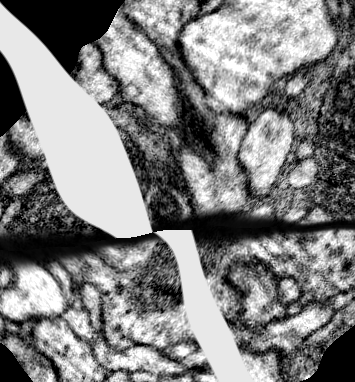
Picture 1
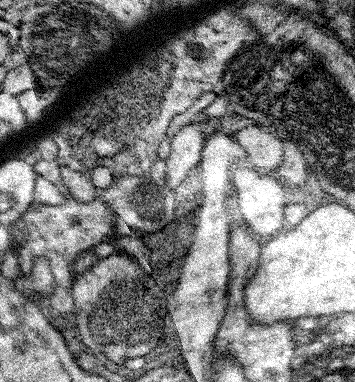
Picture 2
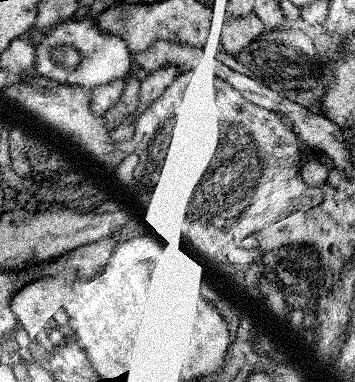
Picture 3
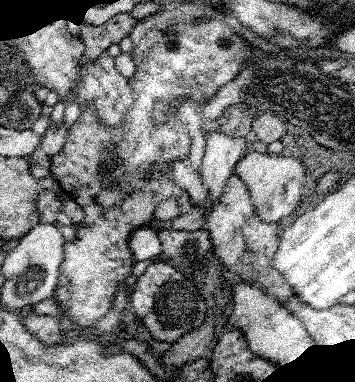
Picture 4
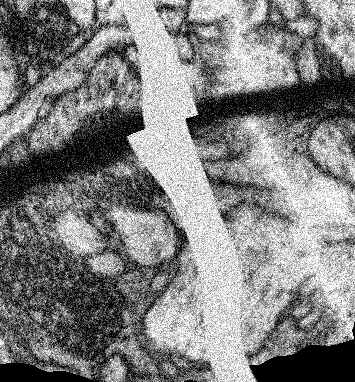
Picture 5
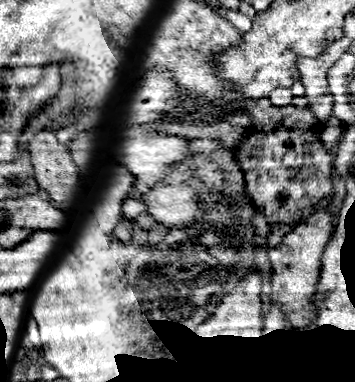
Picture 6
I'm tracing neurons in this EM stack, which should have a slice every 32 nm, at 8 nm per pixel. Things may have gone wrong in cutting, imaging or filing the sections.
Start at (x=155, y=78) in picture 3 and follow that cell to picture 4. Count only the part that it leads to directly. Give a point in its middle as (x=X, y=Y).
(x=71, y=208)

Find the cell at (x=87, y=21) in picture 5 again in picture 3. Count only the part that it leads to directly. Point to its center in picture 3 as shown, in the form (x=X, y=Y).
(x=233, y=36)

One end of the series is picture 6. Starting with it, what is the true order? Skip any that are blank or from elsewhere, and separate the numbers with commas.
6, 4, 1, 5, 3, 2

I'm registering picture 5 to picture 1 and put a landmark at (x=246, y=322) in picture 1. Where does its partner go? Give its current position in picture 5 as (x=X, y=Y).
(x=19, y=134)

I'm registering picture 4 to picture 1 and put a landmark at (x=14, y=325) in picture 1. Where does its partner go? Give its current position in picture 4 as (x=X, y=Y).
(x=0, y=259)

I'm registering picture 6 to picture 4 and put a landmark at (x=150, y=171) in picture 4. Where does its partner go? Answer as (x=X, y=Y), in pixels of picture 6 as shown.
(x=154, y=79)

